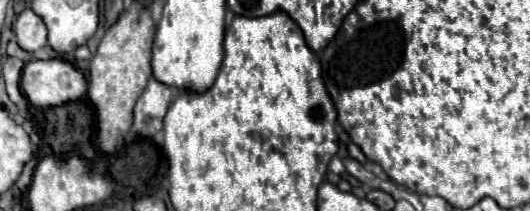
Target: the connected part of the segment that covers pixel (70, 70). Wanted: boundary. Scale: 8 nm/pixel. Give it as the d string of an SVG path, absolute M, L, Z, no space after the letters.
M34 59L24 65L20 87L34 107L58 107L84 97L86 79L64 59Z

